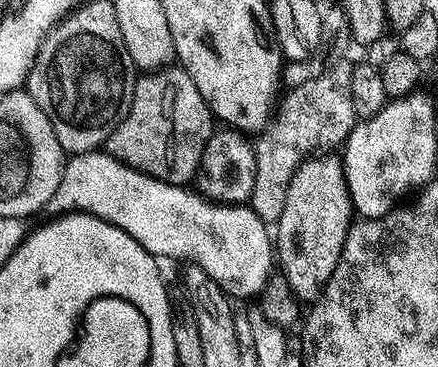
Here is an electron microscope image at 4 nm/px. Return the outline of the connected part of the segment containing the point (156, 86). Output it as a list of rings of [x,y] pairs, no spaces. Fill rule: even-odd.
[[[181,66],[159,68],[135,79],[132,106],[128,106],[128,114],[118,123],[116,130],[112,130],[104,148],[119,163],[126,164],[137,172],[157,180],[169,180],[172,184],[185,185],[186,179],[195,175],[204,146],[212,135],[210,120],[212,121],[210,106],[204,102],[200,90],[196,90],[196,82],[188,78],[185,70]]]

